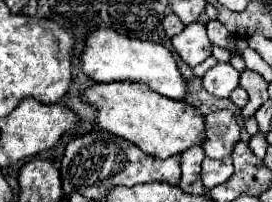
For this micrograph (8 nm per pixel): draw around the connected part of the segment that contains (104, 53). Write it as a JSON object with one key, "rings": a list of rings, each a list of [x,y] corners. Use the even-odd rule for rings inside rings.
{"rings":[[[96,27],[86,37],[86,47],[80,55],[80,61],[82,61],[82,71],[98,83],[102,83],[102,81],[138,81],[138,83],[146,83],[152,91],[156,91],[164,97],[170,97],[170,99],[182,99],[186,93],[186,83],[178,71],[178,65],[176,65],[172,53],[164,45],[124,37],[110,27]]]}

